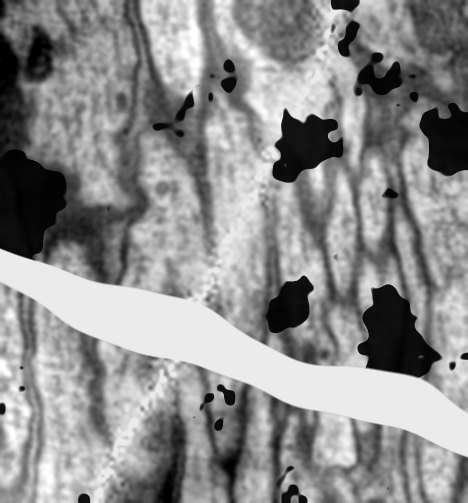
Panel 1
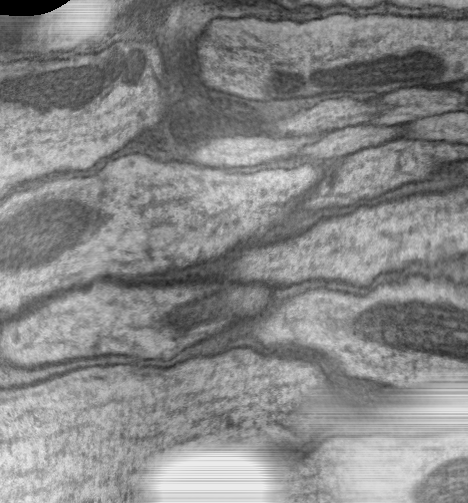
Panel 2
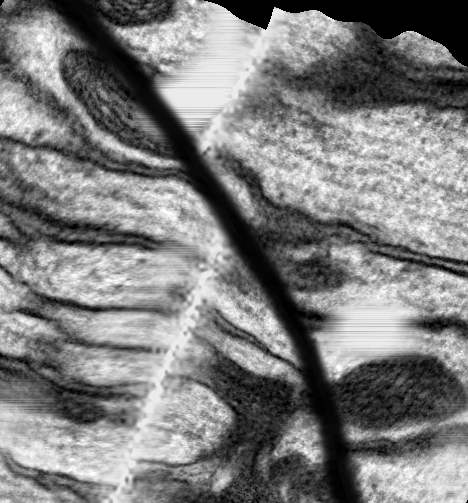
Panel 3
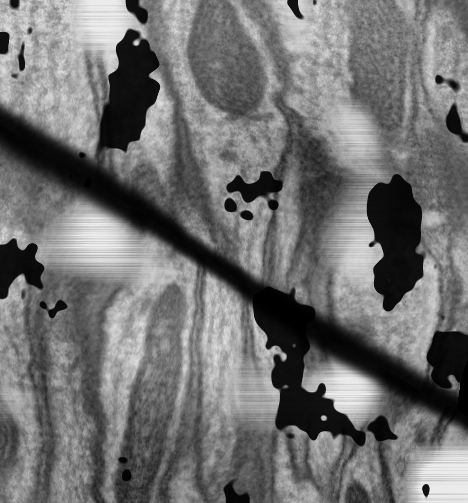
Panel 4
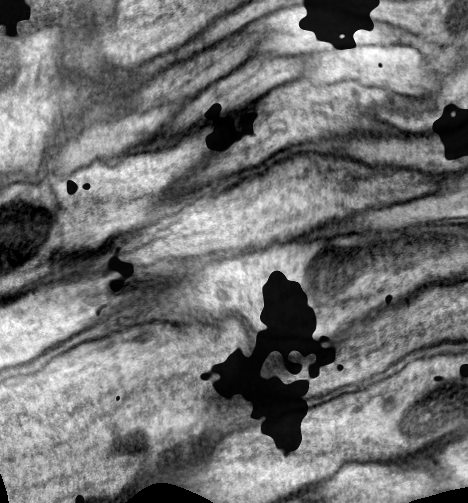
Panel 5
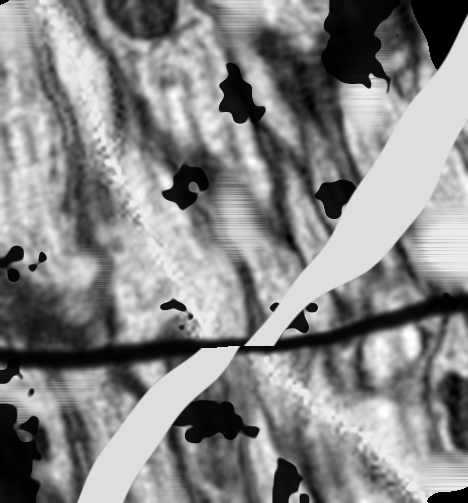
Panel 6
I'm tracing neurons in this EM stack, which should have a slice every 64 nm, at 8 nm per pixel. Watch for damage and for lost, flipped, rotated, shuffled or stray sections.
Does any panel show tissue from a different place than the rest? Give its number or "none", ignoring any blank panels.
none

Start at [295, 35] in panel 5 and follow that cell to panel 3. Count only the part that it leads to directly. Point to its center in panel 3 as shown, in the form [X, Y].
[17, 334]

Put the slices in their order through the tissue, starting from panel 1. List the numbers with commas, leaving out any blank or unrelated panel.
1, 5, 6, 4, 3, 2

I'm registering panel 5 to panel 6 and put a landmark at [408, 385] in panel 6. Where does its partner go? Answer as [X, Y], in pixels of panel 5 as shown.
[447, 62]

